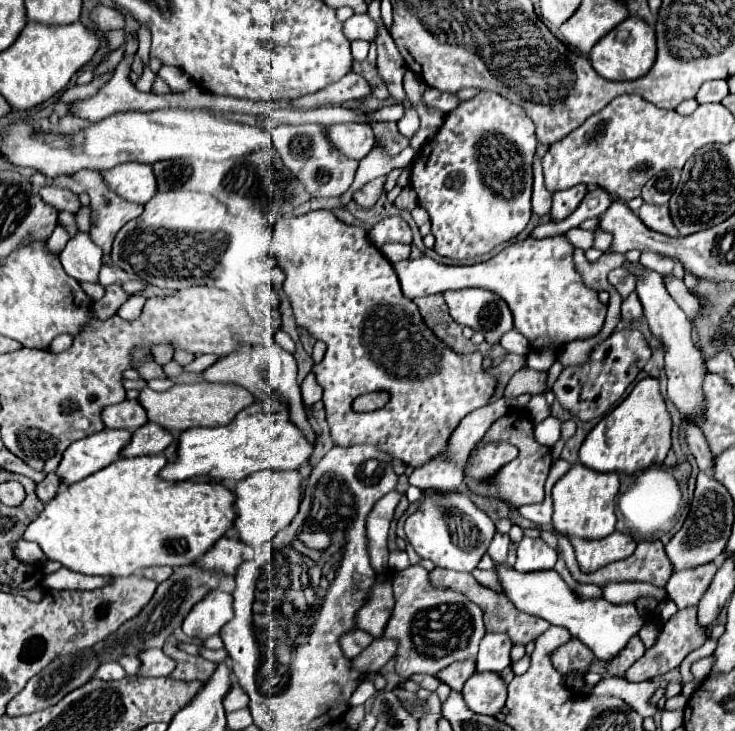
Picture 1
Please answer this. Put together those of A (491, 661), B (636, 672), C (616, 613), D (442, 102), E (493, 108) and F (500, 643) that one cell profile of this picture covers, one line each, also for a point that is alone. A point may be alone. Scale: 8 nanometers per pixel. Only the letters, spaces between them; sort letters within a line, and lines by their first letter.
A F
B
C
D
E

